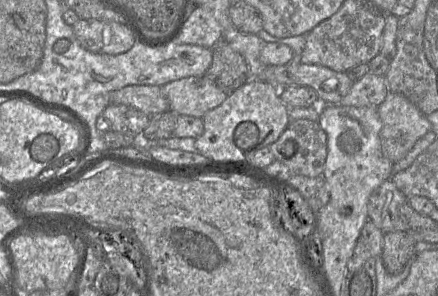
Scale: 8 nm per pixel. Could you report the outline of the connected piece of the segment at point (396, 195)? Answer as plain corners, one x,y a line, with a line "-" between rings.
391,179
384,181
370,195
368,200
369,219
383,232
409,230
400,217
400,207
408,201

